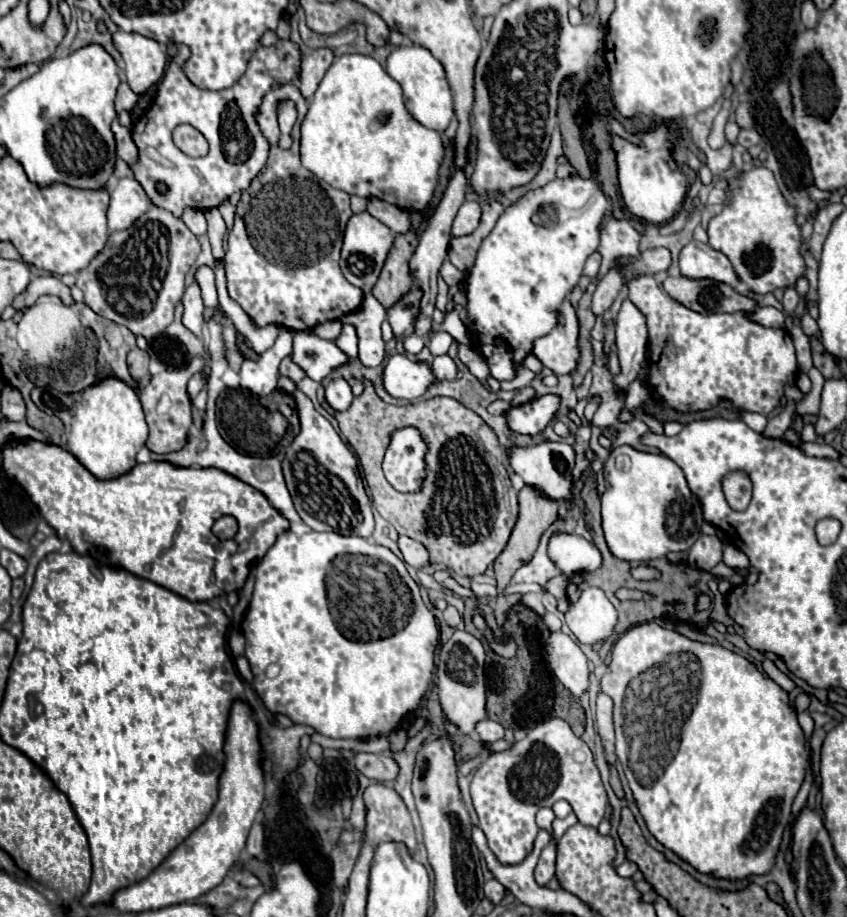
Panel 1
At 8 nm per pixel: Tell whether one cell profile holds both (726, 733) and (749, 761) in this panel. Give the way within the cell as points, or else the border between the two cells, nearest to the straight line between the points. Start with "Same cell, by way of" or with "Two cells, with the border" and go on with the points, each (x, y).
Same cell, by way of (740, 736), (740, 750)

